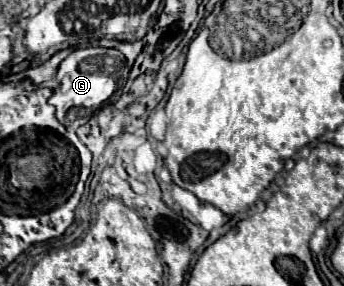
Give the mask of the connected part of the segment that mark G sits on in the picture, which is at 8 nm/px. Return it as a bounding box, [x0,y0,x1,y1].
[49,47,131,123]

